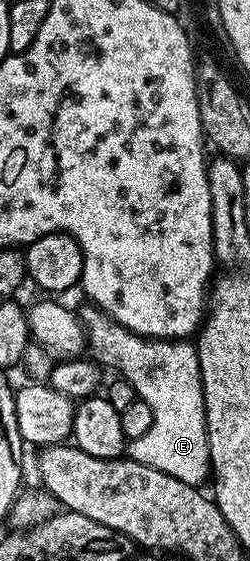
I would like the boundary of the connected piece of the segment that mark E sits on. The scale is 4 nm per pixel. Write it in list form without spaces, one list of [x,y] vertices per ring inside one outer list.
[[[89,309],[80,314],[88,335],[89,353],[99,363],[115,366],[117,373],[132,384],[139,399],[166,398],[166,410],[155,408],[152,412],[152,428],[148,428],[144,436],[129,439],[129,458],[174,476],[184,484],[201,487],[201,482],[205,478],[207,481],[212,471],[206,431],[206,401],[195,343],[190,340],[141,338],[119,322],[111,322],[101,310]]]

